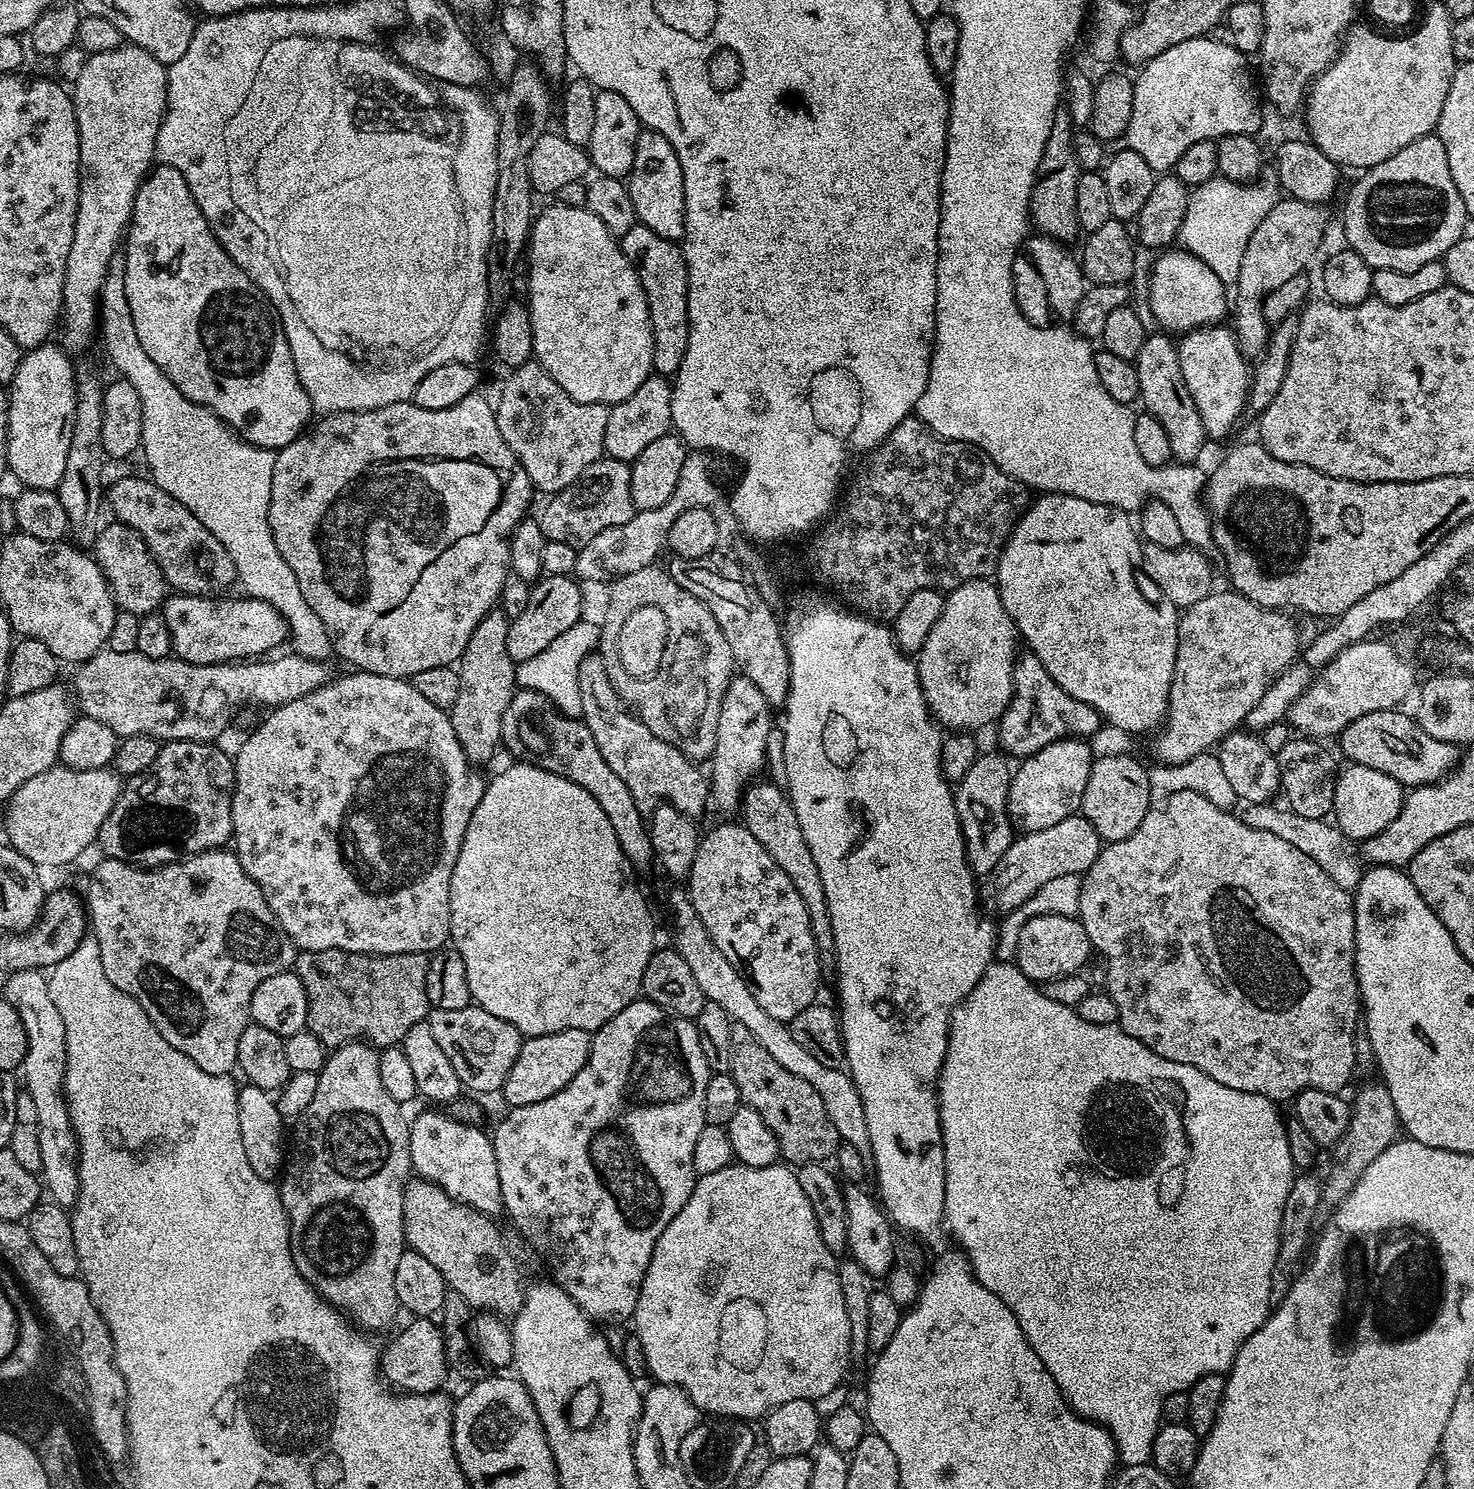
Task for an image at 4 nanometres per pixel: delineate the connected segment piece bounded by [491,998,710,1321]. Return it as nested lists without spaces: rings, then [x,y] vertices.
[[[643,998],[633,1000],[630,1006],[626,1006],[618,1014],[614,1014],[614,1018],[610,1018],[610,1022],[606,1022],[594,1033],[592,1037],[592,1049],[588,1055],[588,1061],[582,1066],[582,1070],[578,1070],[578,1074],[574,1074],[574,1078],[568,1083],[565,1088],[558,1090],[558,1094],[554,1094],[550,1098],[546,1098],[542,1102],[534,1102],[530,1106],[522,1106],[521,1108],[511,1109],[507,1114],[508,1117],[497,1126],[496,1132],[491,1133],[492,1145],[494,1146],[494,1154],[498,1162],[498,1178],[500,1179],[500,1193],[504,1199],[503,1211],[508,1212],[508,1216],[512,1219],[512,1224],[536,1247],[536,1252],[552,1267],[551,1279],[563,1288],[564,1293],[576,1305],[583,1310],[586,1315],[600,1320],[624,1320],[633,1315],[638,1302],[638,1294],[640,1293],[640,1284],[644,1281],[646,1270],[650,1266],[650,1258],[654,1254],[654,1246],[658,1242],[658,1238],[662,1238],[662,1230],[666,1230],[666,1226],[670,1226],[670,1222],[676,1219],[676,1216],[682,1210],[682,1206],[686,1206],[692,1199],[692,1190],[697,1187],[698,1177],[692,1168],[692,1159],[694,1158],[694,1142],[698,1142],[698,1134],[702,1134],[705,1126],[704,1118],[704,1095],[706,1094],[706,1082],[710,1075],[708,1064],[699,1058],[688,1060],[688,1056],[680,1048],[672,1048],[672,1032],[668,1028],[664,1028],[664,1020],[666,1021],[665,1013],[660,1011],[659,1006],[654,1002]]]

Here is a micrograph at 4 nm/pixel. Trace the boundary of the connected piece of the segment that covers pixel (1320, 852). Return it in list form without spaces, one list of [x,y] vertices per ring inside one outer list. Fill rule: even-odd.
[[[1271,803],[1247,805],[1245,812],[1242,812],[1242,819],[1252,829],[1265,830],[1266,833],[1274,834],[1282,841],[1289,842],[1290,846],[1297,847],[1302,854],[1313,858],[1314,862],[1338,883],[1338,886],[1349,892],[1355,891],[1364,872],[1362,867],[1360,868],[1359,857],[1355,853],[1350,854],[1344,846],[1346,838],[1340,829],[1325,819],[1305,818],[1292,809],[1283,807],[1280,809],[1276,806]]]

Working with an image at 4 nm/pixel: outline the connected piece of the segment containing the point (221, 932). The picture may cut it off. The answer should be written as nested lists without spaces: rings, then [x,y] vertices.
[[[217,850],[214,852],[203,852],[197,856],[190,856],[187,860],[182,860],[178,864],[164,864],[160,868],[138,868],[135,864],[128,864],[125,860],[101,859],[101,864],[92,872],[92,877],[88,880],[88,898],[86,896],[86,912],[90,917],[90,932],[98,942],[98,954],[102,958],[102,970],[106,970],[106,978],[114,982],[118,990],[122,990],[154,1022],[158,1034],[174,1046],[194,1066],[206,1070],[206,1074],[218,1074],[226,1076],[237,1067],[238,1058],[238,1038],[242,1038],[242,1030],[250,1023],[252,1015],[252,999],[254,990],[258,990],[261,982],[266,982],[266,978],[274,978],[274,974],[282,974],[289,971],[295,965],[298,949],[292,940],[284,933],[278,918],[270,910],[262,890],[246,874],[246,870],[240,865],[240,859],[237,858],[235,851]]]

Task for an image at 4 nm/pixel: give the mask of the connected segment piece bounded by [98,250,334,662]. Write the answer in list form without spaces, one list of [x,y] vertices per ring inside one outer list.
[[[116,251],[110,258],[110,266],[108,273],[104,279],[104,285],[100,288],[100,298],[98,301],[98,324],[102,329],[102,334],[106,336],[106,348],[112,355],[112,364],[117,368],[119,375],[130,382],[130,386],[134,386],[138,390],[138,394],[142,398],[142,438],[140,446],[142,449],[142,457],[148,463],[147,471],[150,478],[162,490],[166,490],[178,502],[182,502],[182,506],[186,506],[186,510],[190,510],[190,514],[194,514],[198,518],[198,522],[202,522],[202,526],[206,526],[206,530],[210,530],[210,534],[214,534],[214,538],[218,538],[218,542],[222,542],[222,546],[226,546],[226,550],[230,554],[230,558],[236,567],[236,575],[238,577],[239,587],[244,587],[249,597],[254,600],[261,600],[274,605],[282,614],[282,618],[288,623],[288,634],[290,644],[293,644],[295,655],[305,656],[308,660],[319,660],[328,662],[333,659],[334,649],[330,638],[326,634],[326,626],[322,626],[322,618],[318,618],[318,614],[314,614],[314,610],[310,610],[310,602],[306,602],[306,598],[302,598],[302,590],[298,586],[298,578],[294,578],[294,570],[290,570],[290,566],[286,566],[286,558],[282,558],[282,554],[278,554],[278,546],[272,537],[270,530],[270,522],[268,521],[268,511],[270,510],[270,486],[272,485],[272,471],[274,470],[274,462],[276,461],[276,452],[271,448],[259,448],[253,444],[247,444],[245,440],[240,439],[223,420],[219,420],[208,408],[204,408],[200,404],[195,404],[190,398],[186,398],[186,394],[182,394],[182,390],[178,390],[178,386],[174,386],[174,382],[170,382],[170,378],[166,378],[164,371],[159,368],[150,358],[150,354],[146,354],[146,350],[142,350],[142,346],[138,342],[138,330],[134,330],[134,322],[130,314],[130,302],[126,298],[126,286],[124,285],[124,253]]]

